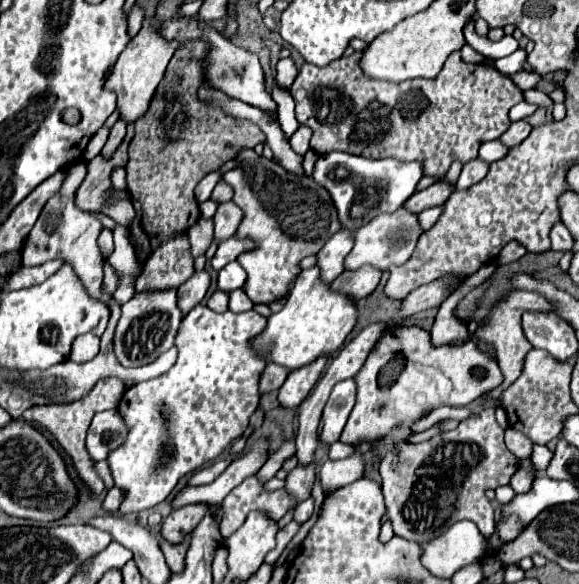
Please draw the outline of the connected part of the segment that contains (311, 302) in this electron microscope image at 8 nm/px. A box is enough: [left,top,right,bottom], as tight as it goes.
[250,266,354,370]

